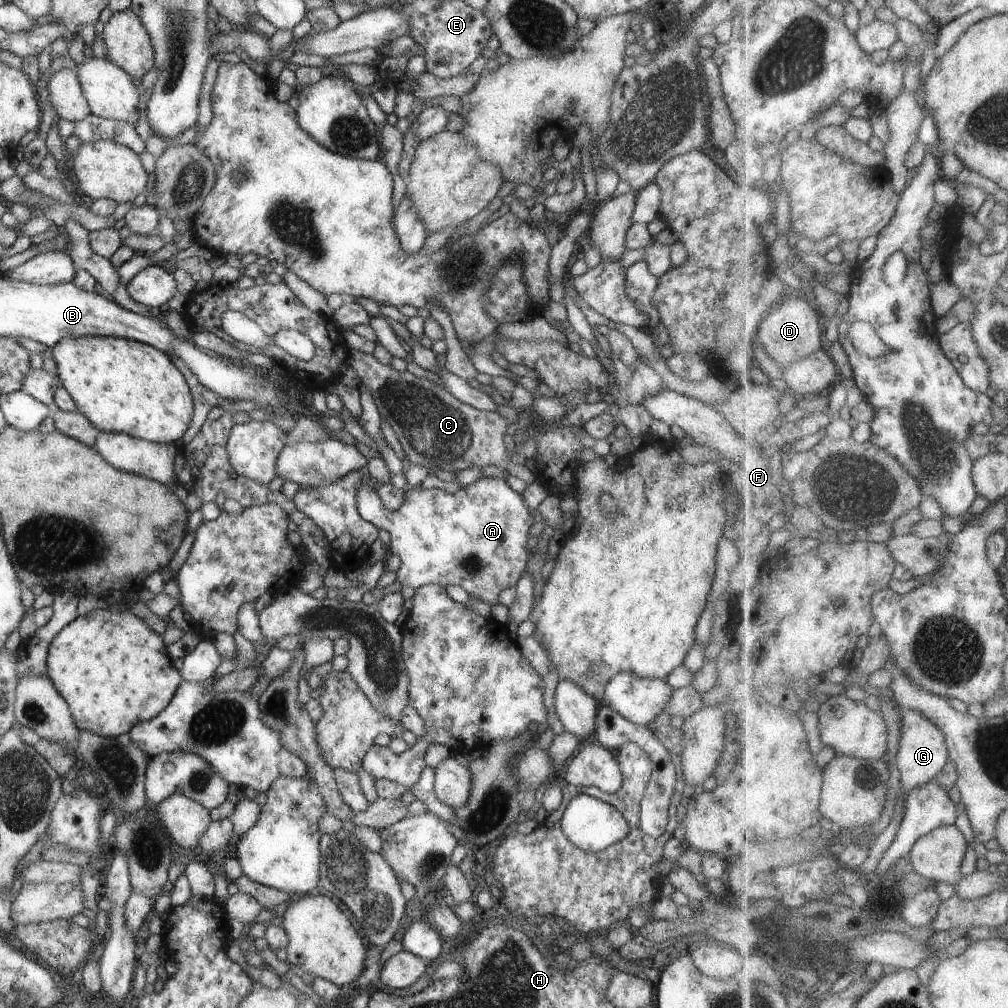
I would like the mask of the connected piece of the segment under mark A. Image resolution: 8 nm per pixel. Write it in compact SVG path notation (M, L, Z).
M482 477L456 493L416 487L393 512L384 508L374 485L362 482L356 502L361 517L390 534L388 554L396 554L402 562L395 572L395 580L402 586L417 589L434 583L443 587L456 584L492 605L498 604L502 590L517 584L525 573L534 517L526 500L505 479Z

